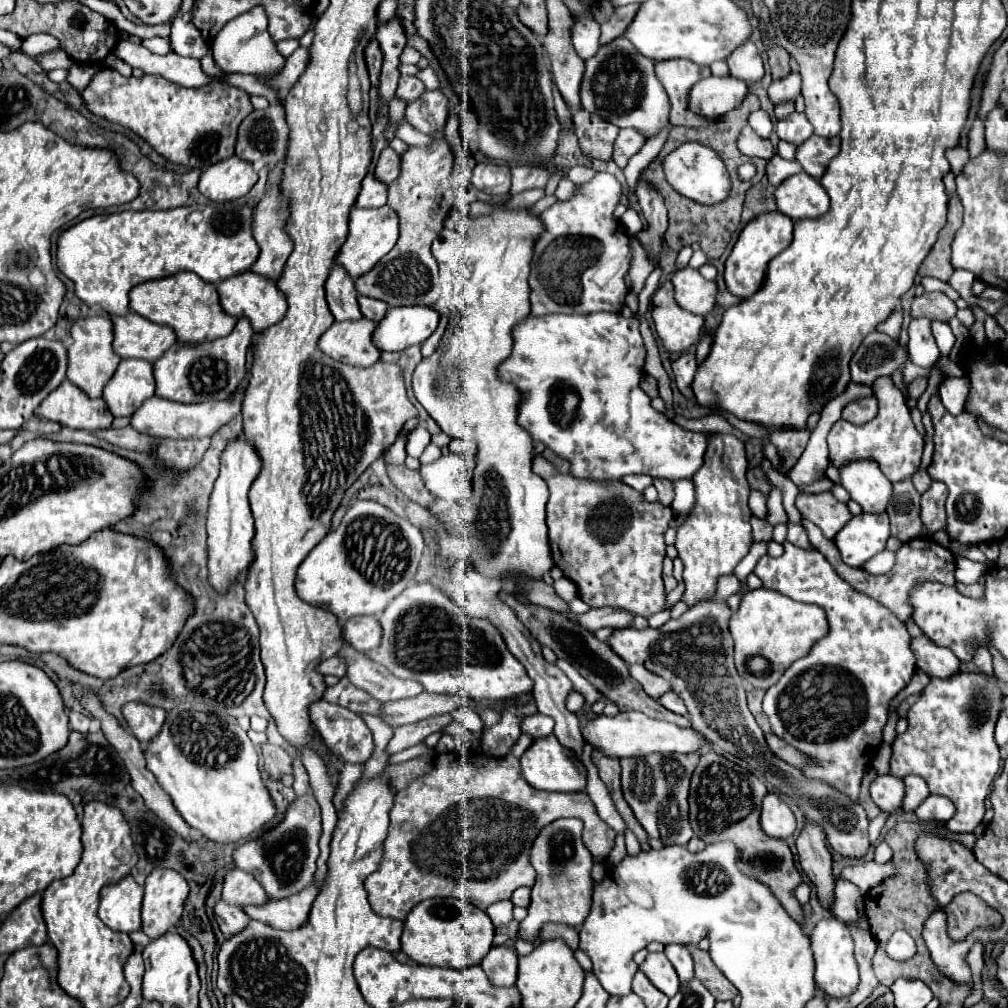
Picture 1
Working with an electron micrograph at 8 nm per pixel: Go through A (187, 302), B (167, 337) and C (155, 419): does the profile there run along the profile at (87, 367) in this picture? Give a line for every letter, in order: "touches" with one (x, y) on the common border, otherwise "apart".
A: apart
B: touches (113, 338)
C: apart

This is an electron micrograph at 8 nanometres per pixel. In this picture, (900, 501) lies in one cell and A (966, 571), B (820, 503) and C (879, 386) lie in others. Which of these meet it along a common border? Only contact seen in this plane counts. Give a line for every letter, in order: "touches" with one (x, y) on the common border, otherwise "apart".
A: apart
B: apart
C: touches (901, 479)

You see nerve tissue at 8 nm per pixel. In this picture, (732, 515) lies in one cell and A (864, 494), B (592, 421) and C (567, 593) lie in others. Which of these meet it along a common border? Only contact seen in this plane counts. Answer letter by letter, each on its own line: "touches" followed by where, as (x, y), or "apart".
A: apart
B: touches (703, 459)
C: apart

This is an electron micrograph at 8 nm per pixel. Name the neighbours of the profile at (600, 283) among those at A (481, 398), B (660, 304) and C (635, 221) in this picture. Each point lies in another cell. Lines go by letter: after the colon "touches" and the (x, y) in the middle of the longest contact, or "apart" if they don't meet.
A: touches (530, 263)
B: apart
C: touches (624, 228)

